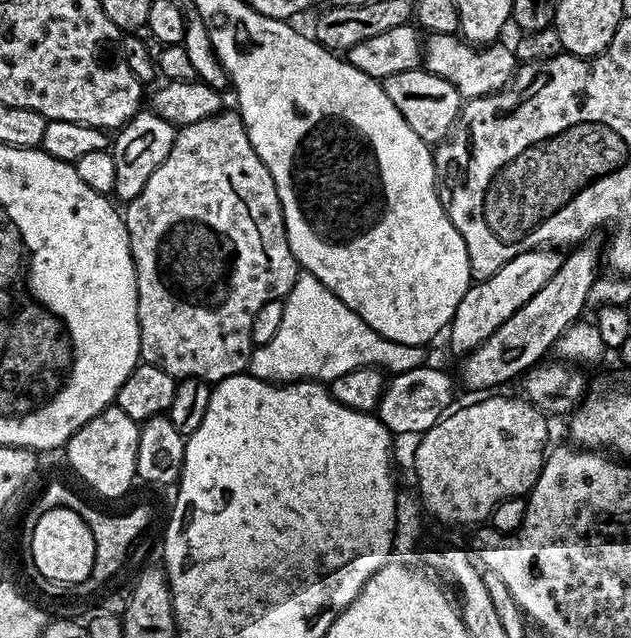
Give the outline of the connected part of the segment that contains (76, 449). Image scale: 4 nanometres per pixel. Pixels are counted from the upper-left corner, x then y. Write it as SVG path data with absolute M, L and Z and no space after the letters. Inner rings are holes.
M115 403L109 405L100 415L88 419L84 427L76 430L64 446L66 461L74 473L90 489L102 497L122 497L136 485L136 451L138 450L139 422L128 419Z

